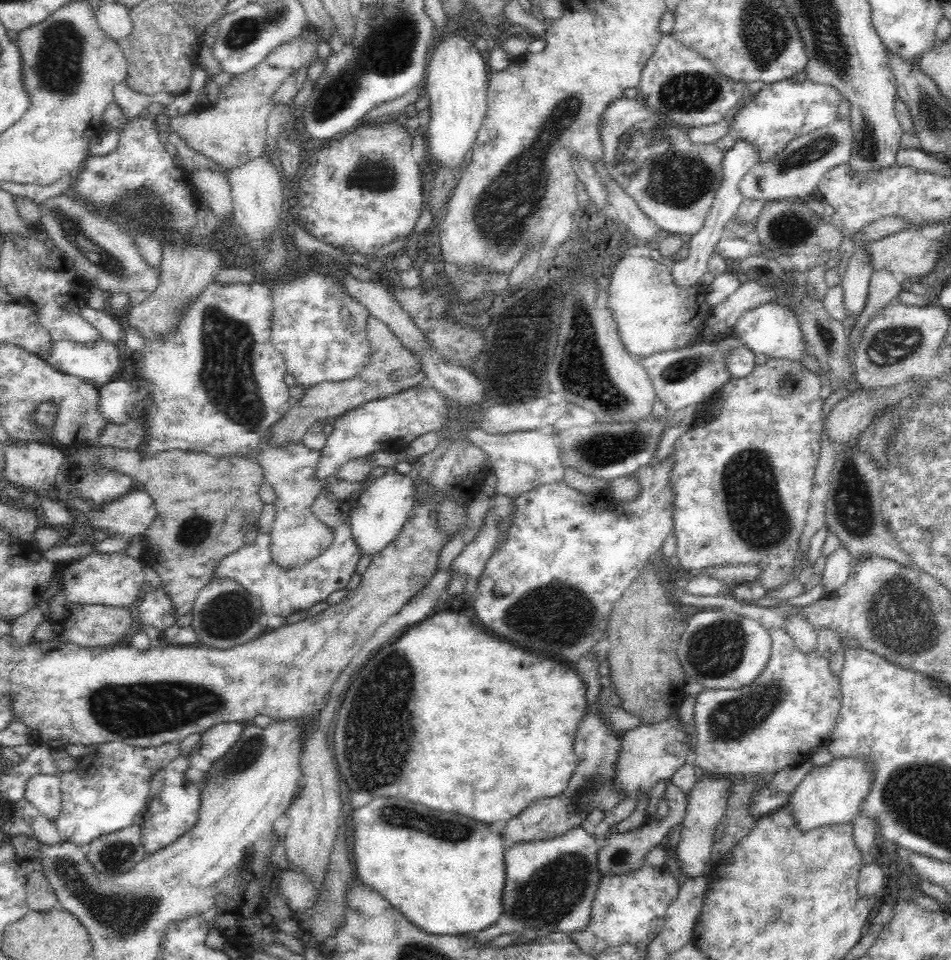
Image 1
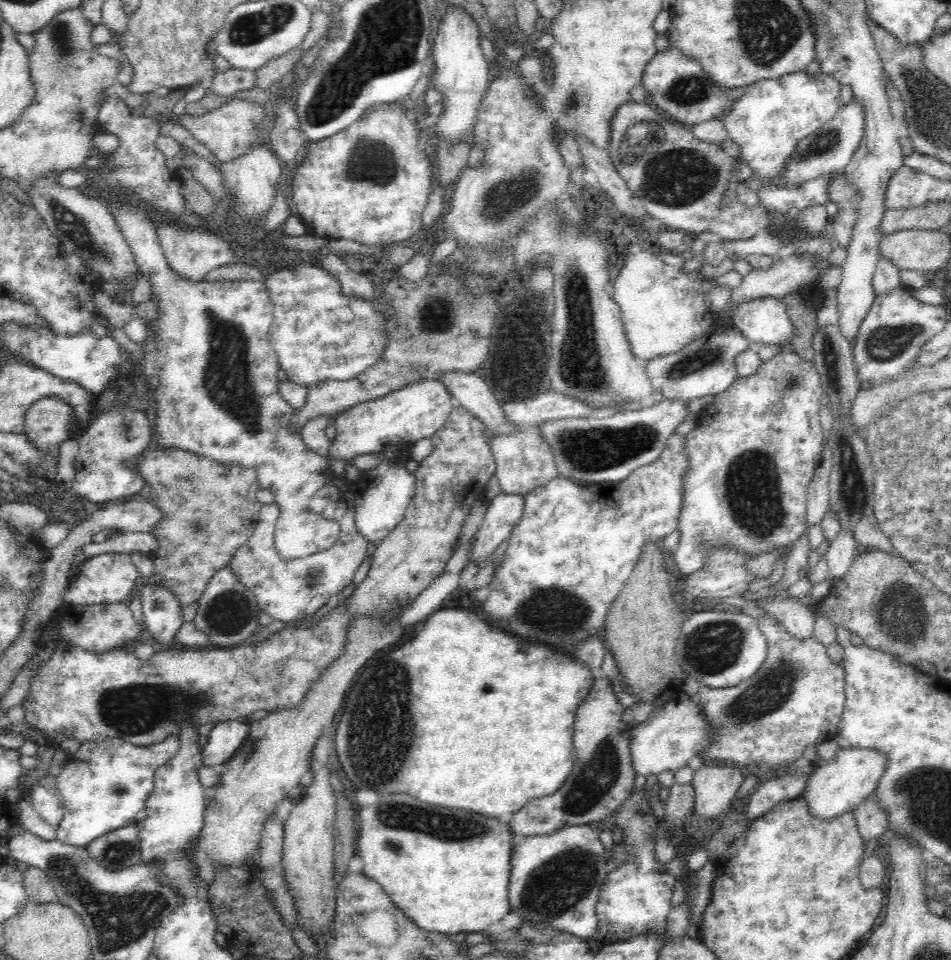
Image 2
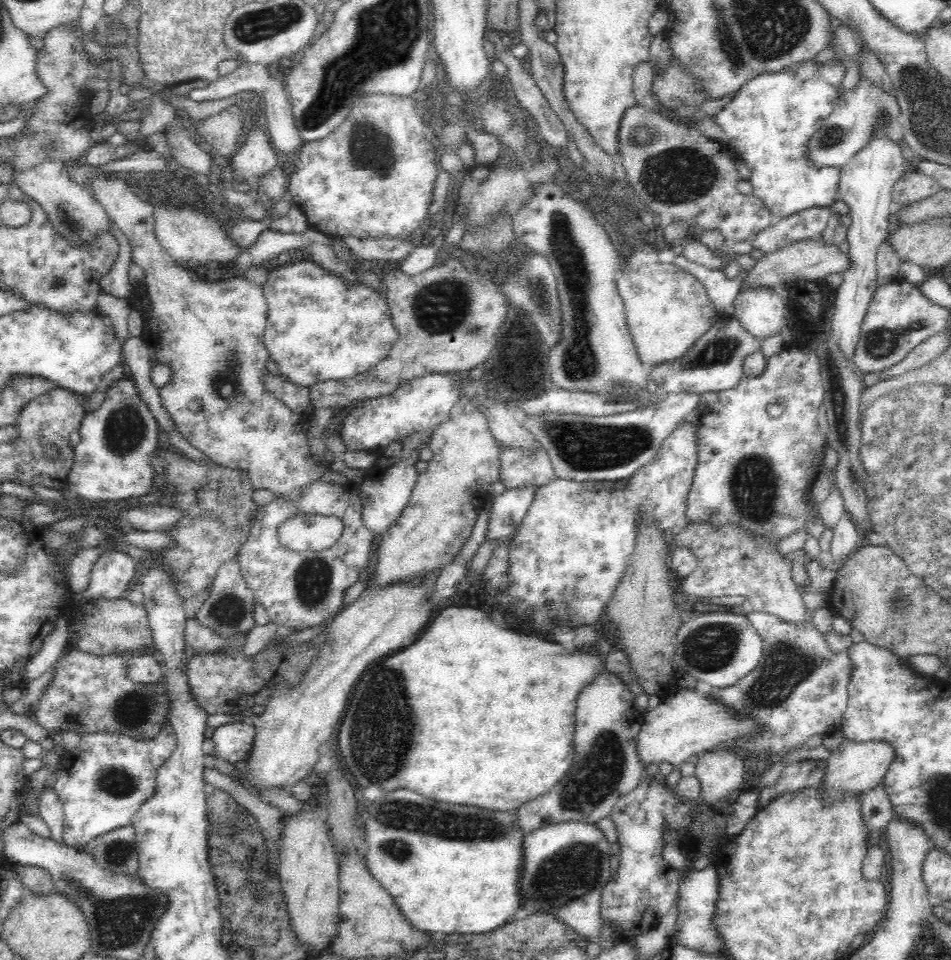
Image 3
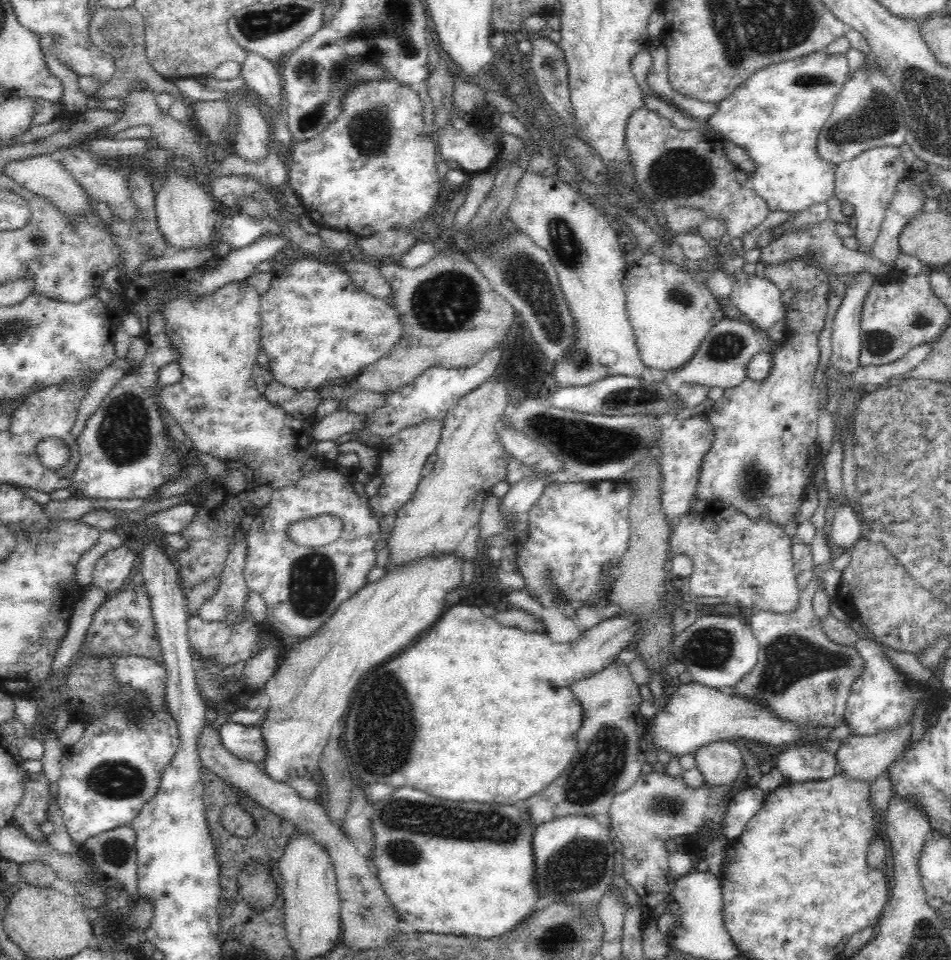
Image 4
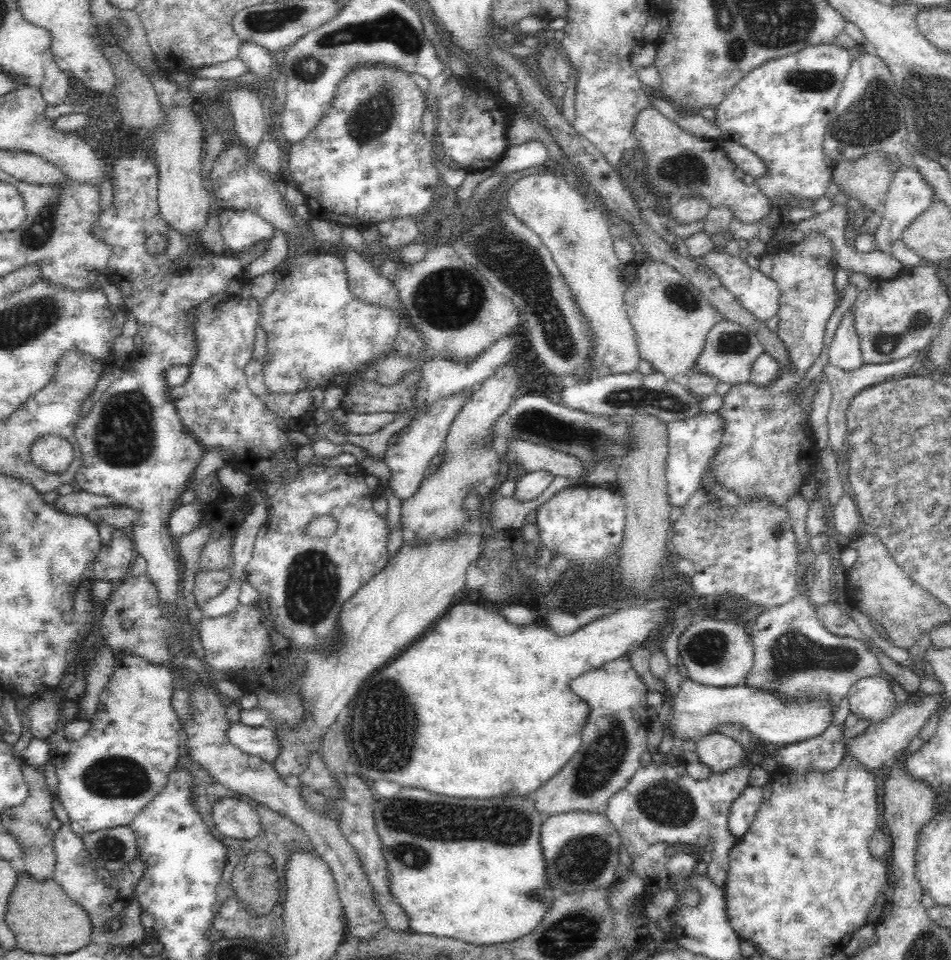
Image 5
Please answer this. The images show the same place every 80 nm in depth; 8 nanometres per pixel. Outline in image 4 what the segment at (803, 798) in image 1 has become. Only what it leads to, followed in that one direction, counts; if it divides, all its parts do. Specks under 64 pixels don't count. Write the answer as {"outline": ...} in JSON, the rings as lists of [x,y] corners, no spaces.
{"outline":[[[911,726],[896,728],[894,732],[880,732],[876,736],[852,736],[840,743],[836,750],[835,758],[838,762],[837,774],[846,775],[854,781],[871,783],[877,780],[880,775],[889,770],[889,767],[901,756],[905,750],[906,742],[911,738]]]}

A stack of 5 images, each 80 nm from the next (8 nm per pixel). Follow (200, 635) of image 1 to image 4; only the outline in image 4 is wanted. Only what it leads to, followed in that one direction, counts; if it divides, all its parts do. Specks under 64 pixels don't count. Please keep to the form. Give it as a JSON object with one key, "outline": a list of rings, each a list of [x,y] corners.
{"outline":[[[246,529],[238,539],[220,570],[216,592],[199,608],[197,615],[204,621],[235,625],[245,619],[244,604],[250,593],[244,576]]]}

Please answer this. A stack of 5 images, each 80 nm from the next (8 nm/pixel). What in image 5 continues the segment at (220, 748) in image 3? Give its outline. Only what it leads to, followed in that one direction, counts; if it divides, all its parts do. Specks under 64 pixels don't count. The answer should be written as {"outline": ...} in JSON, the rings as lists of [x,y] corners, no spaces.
{"outline":[[[240,721],[232,723],[227,729],[228,743],[236,746],[244,754],[258,757],[265,762],[272,763],[280,753],[280,743],[276,742],[277,734],[274,727],[245,726]]]}

